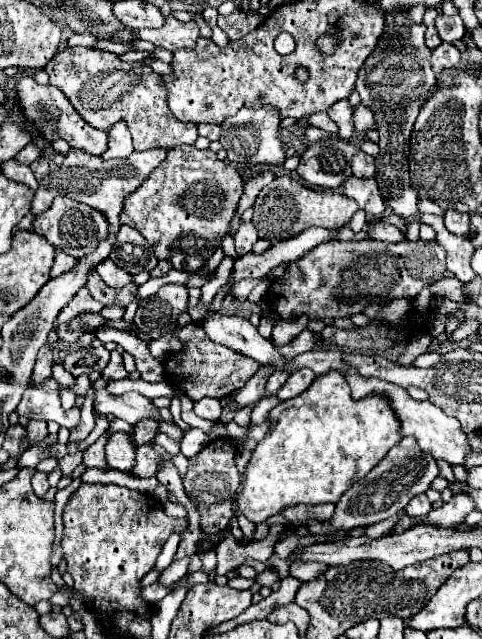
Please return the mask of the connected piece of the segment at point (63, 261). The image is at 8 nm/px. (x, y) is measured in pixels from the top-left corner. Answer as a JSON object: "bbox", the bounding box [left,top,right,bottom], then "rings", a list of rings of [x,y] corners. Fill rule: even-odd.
{"bbox":[51,248,79,278],"rings":[[[55,248],[55,264],[51,268],[51,278],[57,278],[57,276],[61,276],[65,272],[71,272],[77,264],[79,264],[79,260],[67,256],[61,248]]]}

